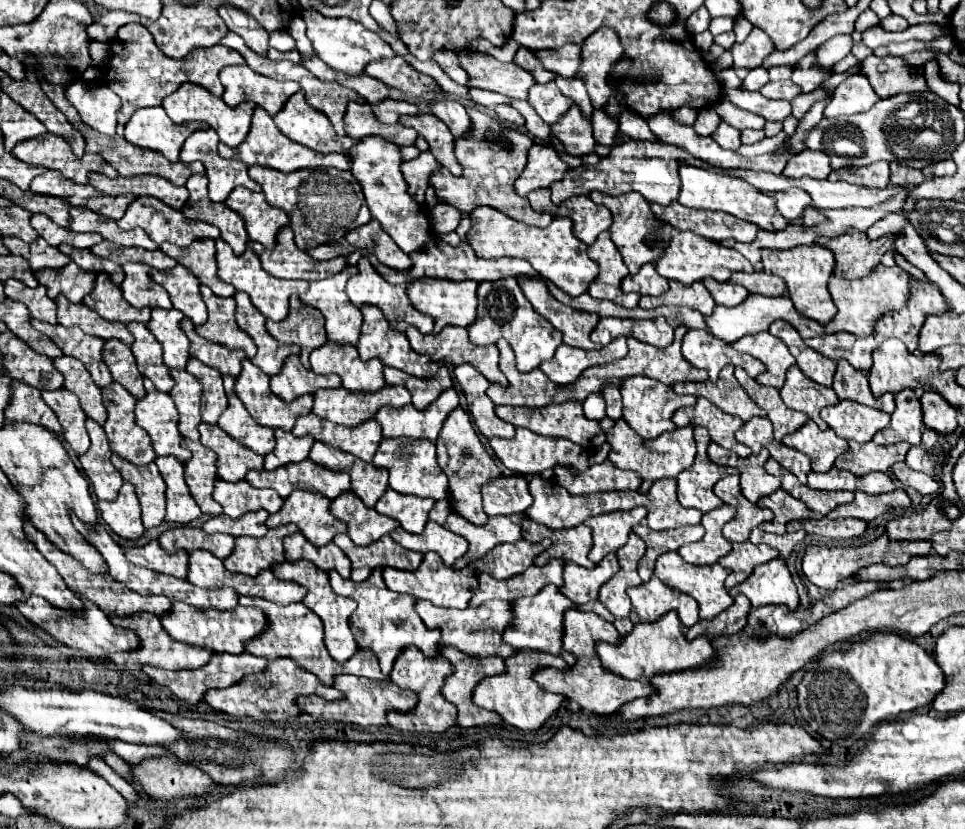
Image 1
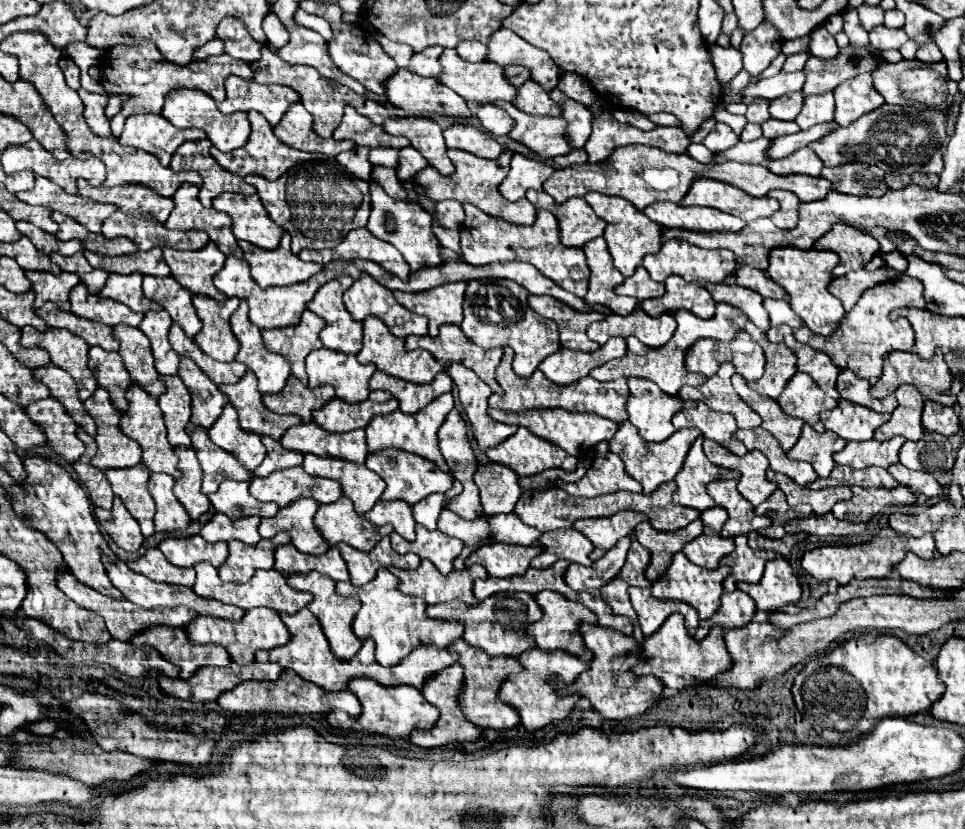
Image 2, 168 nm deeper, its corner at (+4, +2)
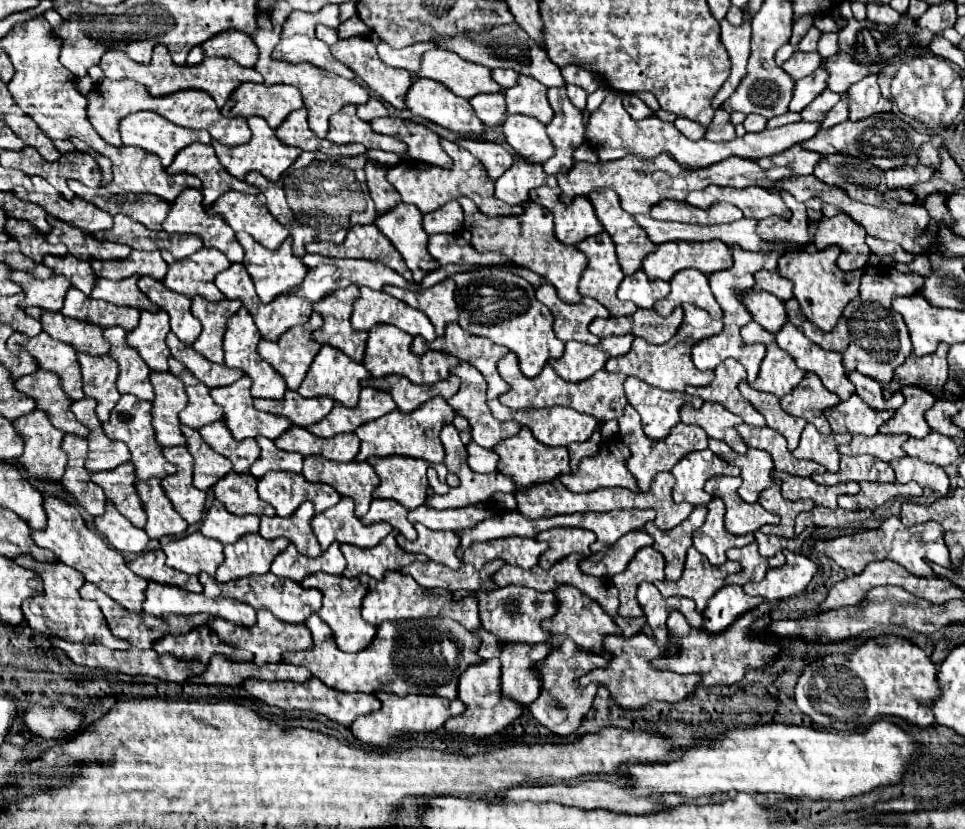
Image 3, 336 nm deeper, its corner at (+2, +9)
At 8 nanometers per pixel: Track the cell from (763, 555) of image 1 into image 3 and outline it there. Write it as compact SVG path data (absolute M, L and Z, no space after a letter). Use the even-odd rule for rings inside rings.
M756 542L746 544L744 548L732 548L732 550L728 550L726 556L728 556L728 560L740 562L740 566L742 566L742 570L738 574L730 574L726 578L726 584L740 584L740 586L744 586L746 582L760 582L766 576L768 568L776 568L786 562L782 552L774 554L774 558L762 558L758 554Z

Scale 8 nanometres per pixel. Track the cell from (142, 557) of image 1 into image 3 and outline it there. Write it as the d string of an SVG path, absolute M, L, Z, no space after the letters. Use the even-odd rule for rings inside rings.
M152 550L152 552L140 554L134 562L128 562L128 566L142 578L150 578L160 584L180 586L192 592L202 592L202 584L198 582L198 578L190 578L188 574L178 574L178 570L170 570L164 558L166 556L162 550Z

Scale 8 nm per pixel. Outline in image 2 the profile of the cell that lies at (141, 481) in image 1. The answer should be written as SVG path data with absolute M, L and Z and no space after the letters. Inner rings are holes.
M136 465L130 469L108 469L104 471L104 477L108 479L112 491L116 497L122 499L130 515L138 521L142 535L150 537L154 533L152 529L152 497L148 497L148 477L150 471L146 465Z

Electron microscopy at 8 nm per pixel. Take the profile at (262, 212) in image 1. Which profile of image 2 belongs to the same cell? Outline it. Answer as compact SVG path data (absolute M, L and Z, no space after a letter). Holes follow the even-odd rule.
M222 193L216 197L214 207L232 217L232 233L236 239L254 243L260 249L276 249L284 229L276 225L264 209L260 197L240 197L240 193Z

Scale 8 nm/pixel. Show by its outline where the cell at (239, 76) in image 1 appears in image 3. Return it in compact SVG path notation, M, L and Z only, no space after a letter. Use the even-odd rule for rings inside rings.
M248 82L234 90L234 96L230 96L230 102L226 102L226 106L222 108L222 114L228 118L262 116L270 128L276 128L290 112L302 106L302 96L294 86L266 86Z

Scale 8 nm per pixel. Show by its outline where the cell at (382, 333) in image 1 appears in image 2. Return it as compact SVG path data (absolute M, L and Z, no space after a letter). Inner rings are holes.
M368 317L368 321L364 321L364 347L356 355L356 359L360 363L374 363L378 371L384 371L392 377L398 377L410 383L430 383L438 373L444 371L444 365L440 365L428 351L424 349L406 351L404 339L398 339L392 333L388 333L388 327L376 317Z

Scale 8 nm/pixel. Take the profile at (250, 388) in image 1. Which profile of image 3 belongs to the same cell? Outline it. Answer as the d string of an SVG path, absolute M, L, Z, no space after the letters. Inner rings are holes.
M240 378L238 382L222 388L210 390L216 404L224 408L224 420L236 440L266 436L276 440L284 430L292 426L288 418L278 418L276 414L266 414L254 408L254 398L250 394L250 378Z

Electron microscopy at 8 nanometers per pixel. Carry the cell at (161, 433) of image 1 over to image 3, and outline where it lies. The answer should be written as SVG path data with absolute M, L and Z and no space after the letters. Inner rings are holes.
M124 394L116 406L116 410L110 414L110 420L104 424L104 432L108 438L122 440L130 446L132 462L136 466L136 476L140 480L148 478L164 478L174 474L174 464L166 462L166 456L162 454L162 446L158 446L154 438L154 426L150 422L150 402L142 402L140 398L134 398L132 394Z

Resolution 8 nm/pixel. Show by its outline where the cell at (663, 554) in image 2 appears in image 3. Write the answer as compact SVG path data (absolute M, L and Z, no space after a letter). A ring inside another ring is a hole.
M696 506L694 512L676 528L660 530L654 522L648 522L644 530L654 538L654 550L658 550L666 560L666 580L678 580L684 568L686 550L692 546L692 534L702 526L708 514L706 506Z

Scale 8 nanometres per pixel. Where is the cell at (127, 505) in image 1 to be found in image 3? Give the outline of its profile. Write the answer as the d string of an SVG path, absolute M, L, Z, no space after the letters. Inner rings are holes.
M114 502L106 504L106 514L94 518L94 524L100 534L104 534L108 542L120 552L142 552L150 540L142 528L126 522L126 518L114 510Z

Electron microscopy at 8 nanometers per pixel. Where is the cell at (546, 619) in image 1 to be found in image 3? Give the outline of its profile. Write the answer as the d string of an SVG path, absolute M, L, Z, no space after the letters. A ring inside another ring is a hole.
M558 586L558 590L554 594L558 598L558 610L556 610L554 618L548 618L544 622L544 628L550 634L564 634L564 636L568 636L578 646L582 646L584 650L590 650L594 654L606 656L604 648L602 648L602 638L606 634L620 634L620 628L614 624L614 620L602 610L602 606L598 606L598 602L594 602L592 598L586 598L586 594L582 594L574 586Z

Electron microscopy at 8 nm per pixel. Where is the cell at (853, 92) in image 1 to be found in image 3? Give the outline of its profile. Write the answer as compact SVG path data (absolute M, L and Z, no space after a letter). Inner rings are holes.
M868 74L866 78L862 78L862 82L850 86L846 100L850 102L850 120L862 120L872 114L892 110L892 102L884 98L878 88L876 74Z

